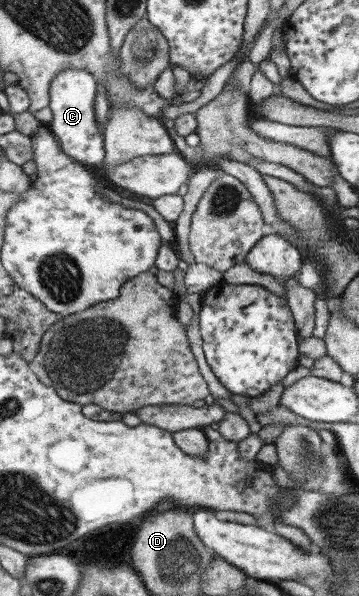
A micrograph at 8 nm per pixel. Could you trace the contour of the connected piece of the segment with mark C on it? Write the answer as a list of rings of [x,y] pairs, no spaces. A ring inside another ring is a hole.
[[[67,69],[58,72],[53,80],[50,80],[48,88],[48,107],[51,110],[52,119],[47,127],[56,138],[62,151],[73,160],[97,168],[104,159],[102,135],[98,133],[94,121],[94,96],[97,84],[93,75],[81,69]]]

